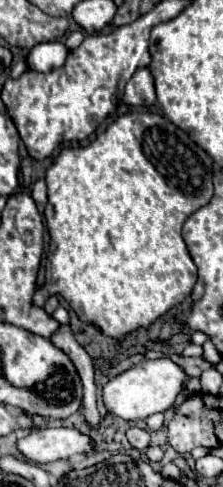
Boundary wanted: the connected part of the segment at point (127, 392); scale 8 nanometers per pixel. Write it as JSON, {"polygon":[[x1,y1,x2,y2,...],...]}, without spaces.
{"polygon":[[156,359,156,361,142,361,140,365,130,367,128,371,112,377,104,389,102,389,102,399,104,399,104,407,108,413,128,421,128,423,136,423,140,419,146,419,154,413,164,413,166,409,170,409,178,397,178,393,182,391,182,385,186,381,186,373,172,363,170,359]]}

